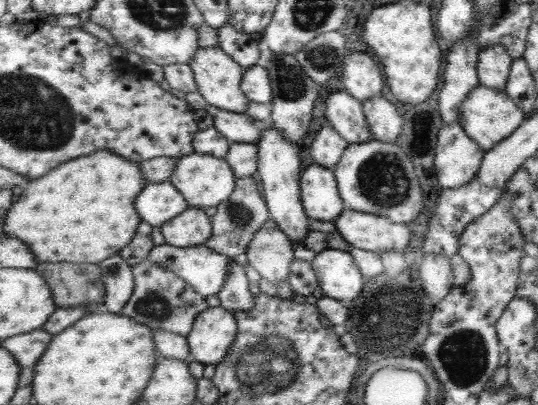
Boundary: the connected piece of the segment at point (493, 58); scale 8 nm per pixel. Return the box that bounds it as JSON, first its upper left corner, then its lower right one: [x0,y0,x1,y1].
[476,43,512,92]

